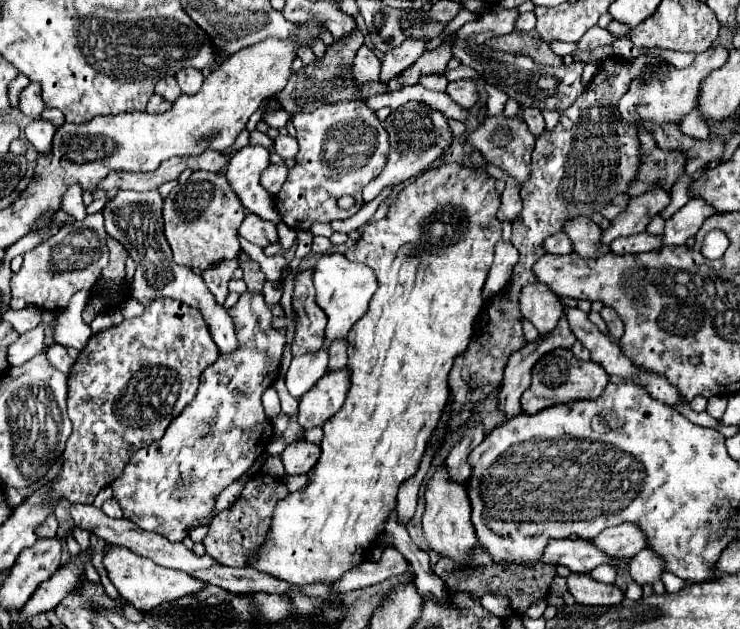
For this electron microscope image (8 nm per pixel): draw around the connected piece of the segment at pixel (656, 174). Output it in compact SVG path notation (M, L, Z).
M639 129L637 137L641 143L643 159L639 165L639 175L635 177L635 183L631 183L631 191L627 191L627 195L635 197L643 191L649 191L655 179L663 179L663 187L671 189L677 177L685 173L685 157L679 151L663 151L655 147L655 139L645 129Z

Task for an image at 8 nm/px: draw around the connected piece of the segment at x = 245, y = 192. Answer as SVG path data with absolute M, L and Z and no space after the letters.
M247 145L239 149L237 155L229 161L227 181L249 213L255 213L257 217L271 223L281 223L281 217L275 211L273 197L259 185L259 177L267 169L267 165L269 151L263 147Z

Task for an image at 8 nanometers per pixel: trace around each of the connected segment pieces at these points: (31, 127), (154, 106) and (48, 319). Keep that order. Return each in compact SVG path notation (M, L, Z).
M35 119L25 127L25 137L37 149L39 155L51 153L53 135L55 135L55 127L45 119Z
M153 95L147 103L147 113L165 113L171 107L169 101L165 101L161 95Z
M43 311L43 323L27 333L23 333L15 343L11 343L11 347L7 349L7 361L11 367L23 365L27 363L31 357L35 357L37 353L41 353L45 349L45 329L53 327L55 323L55 315L51 311Z

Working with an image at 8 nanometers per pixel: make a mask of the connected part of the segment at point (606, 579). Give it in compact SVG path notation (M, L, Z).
M603 563L603 565L599 565L597 569L593 569L589 575L591 575L593 579L601 581L601 583L613 583L615 577L617 577L617 567L615 567L615 565L609 565L609 563Z

